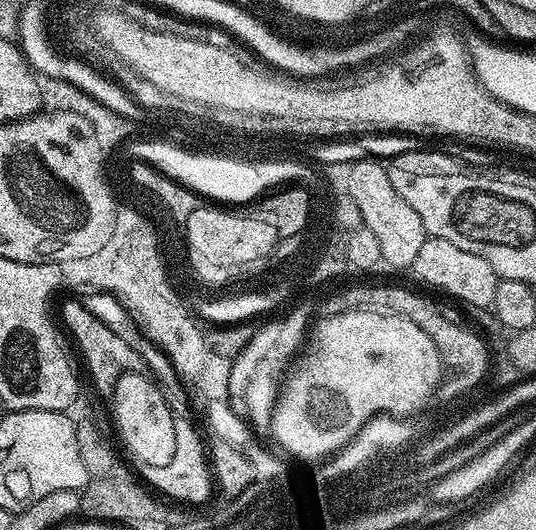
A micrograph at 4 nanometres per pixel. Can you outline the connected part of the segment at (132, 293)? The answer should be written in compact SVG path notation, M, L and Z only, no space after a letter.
M121 205L115 209L113 232L108 242L96 255L65 260L59 265L63 281L76 286L80 275L90 271L93 285L117 297L143 335L169 358L181 378L184 396L203 418L211 436L218 440L214 446L217 452L214 458L212 456L212 470L222 492L238 494L256 482L275 481L282 472L281 462L264 448L252 449L252 428L232 410L229 376L236 356L214 351L210 338L200 330L197 319L184 312L181 299L175 294L163 269L157 238L153 224L142 213Z

